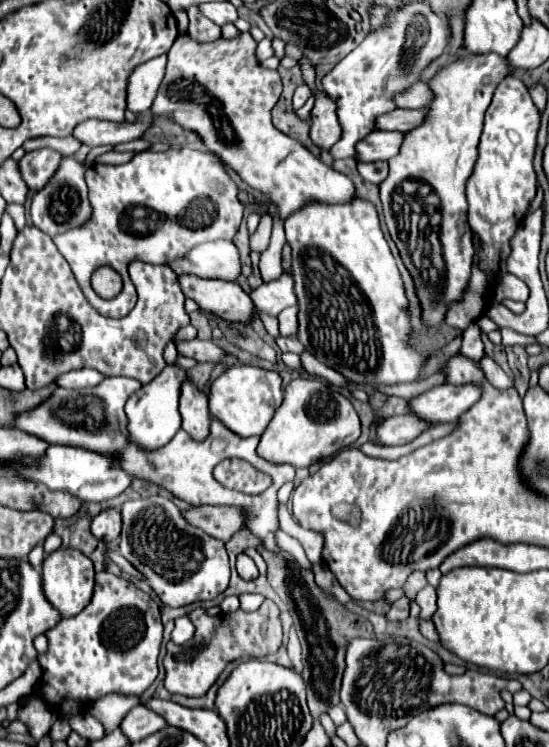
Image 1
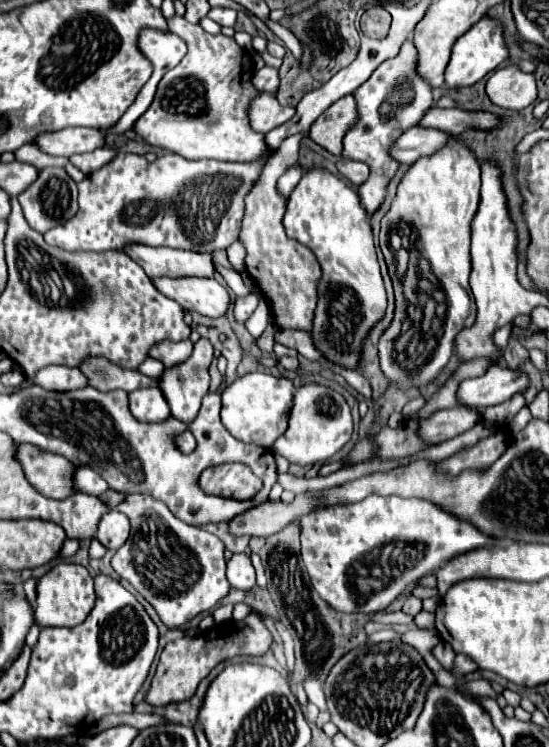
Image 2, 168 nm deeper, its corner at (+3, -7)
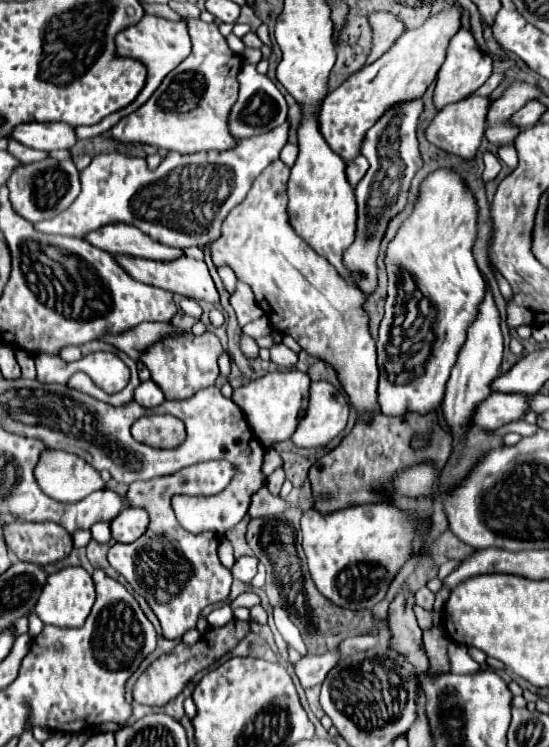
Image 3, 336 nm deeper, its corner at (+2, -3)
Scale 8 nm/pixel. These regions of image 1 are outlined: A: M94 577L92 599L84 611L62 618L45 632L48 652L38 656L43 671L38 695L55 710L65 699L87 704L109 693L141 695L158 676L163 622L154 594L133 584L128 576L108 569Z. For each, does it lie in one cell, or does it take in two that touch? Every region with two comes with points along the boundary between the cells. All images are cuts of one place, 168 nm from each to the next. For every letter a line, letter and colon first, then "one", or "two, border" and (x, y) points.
A: one

